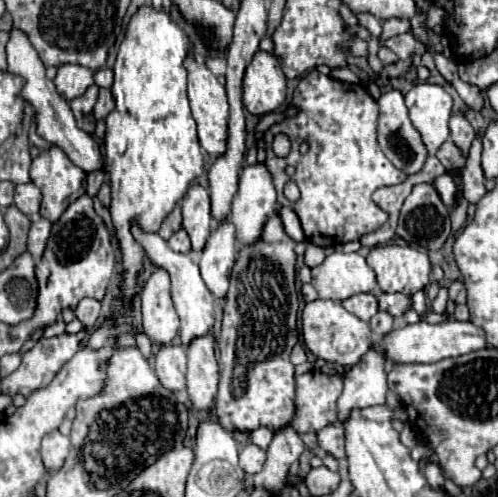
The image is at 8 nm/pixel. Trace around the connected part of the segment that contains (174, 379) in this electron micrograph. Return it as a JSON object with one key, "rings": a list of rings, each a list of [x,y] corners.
{"rings":[[[165,345],[155,355],[155,373],[161,385],[169,391],[185,389],[187,357],[183,345]]]}

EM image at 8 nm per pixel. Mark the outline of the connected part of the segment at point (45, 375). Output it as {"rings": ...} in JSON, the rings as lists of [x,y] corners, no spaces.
{"rings":[[[81,329],[79,333],[75,335],[69,335],[69,333],[63,333],[63,335],[57,335],[57,337],[41,337],[33,349],[25,351],[21,355],[21,365],[19,369],[15,369],[11,375],[3,377],[1,379],[1,393],[3,395],[17,395],[21,393],[23,397],[29,397],[33,391],[37,389],[43,389],[51,383],[51,379],[57,375],[59,367],[63,367],[63,363],[67,363],[67,359],[71,359],[71,355],[75,355],[75,351],[79,349],[79,343],[83,341],[83,337],[87,337],[87,329]]]}

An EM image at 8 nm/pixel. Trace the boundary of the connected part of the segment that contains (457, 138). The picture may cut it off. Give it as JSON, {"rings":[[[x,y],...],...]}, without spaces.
{"rings":[[[453,115],[449,121],[449,129],[451,129],[451,141],[461,149],[463,155],[467,155],[471,141],[475,137],[475,131],[469,125],[469,121],[463,115]]]}

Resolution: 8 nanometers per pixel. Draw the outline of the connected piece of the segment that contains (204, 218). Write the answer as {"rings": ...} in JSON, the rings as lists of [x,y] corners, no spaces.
{"rings":[[[191,185],[181,201],[183,209],[183,229],[191,237],[191,245],[195,251],[203,249],[209,237],[211,225],[211,205],[209,205],[209,191],[201,185]]]}

